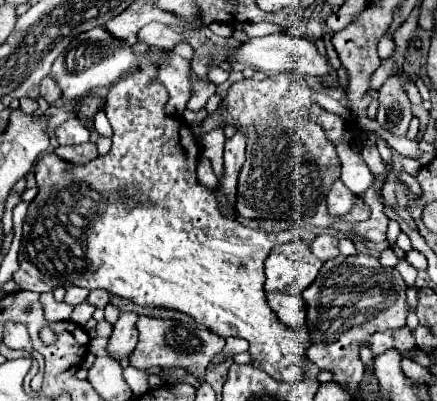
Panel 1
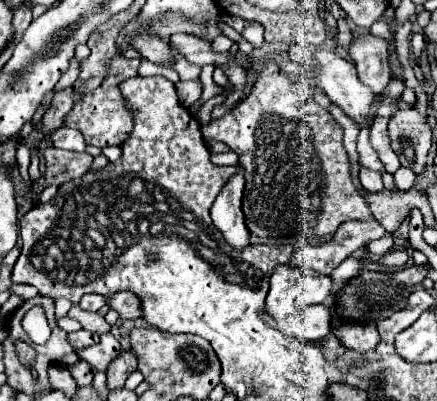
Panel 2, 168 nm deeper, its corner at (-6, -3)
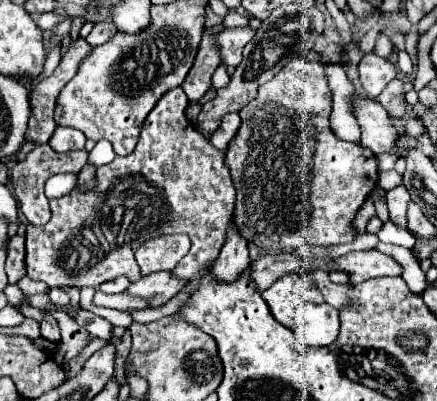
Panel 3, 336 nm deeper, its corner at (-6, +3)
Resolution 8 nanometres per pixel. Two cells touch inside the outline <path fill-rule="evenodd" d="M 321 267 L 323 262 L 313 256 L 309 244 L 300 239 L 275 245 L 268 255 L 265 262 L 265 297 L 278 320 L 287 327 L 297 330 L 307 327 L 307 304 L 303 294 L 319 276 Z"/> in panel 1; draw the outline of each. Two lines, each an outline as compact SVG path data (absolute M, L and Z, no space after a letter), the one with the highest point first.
M296 239L275 245L265 262L267 293L304 294L319 276L323 262L313 256L309 244Z
M265 292L265 297L281 323L297 330L304 330L307 327L307 304L303 294Z

